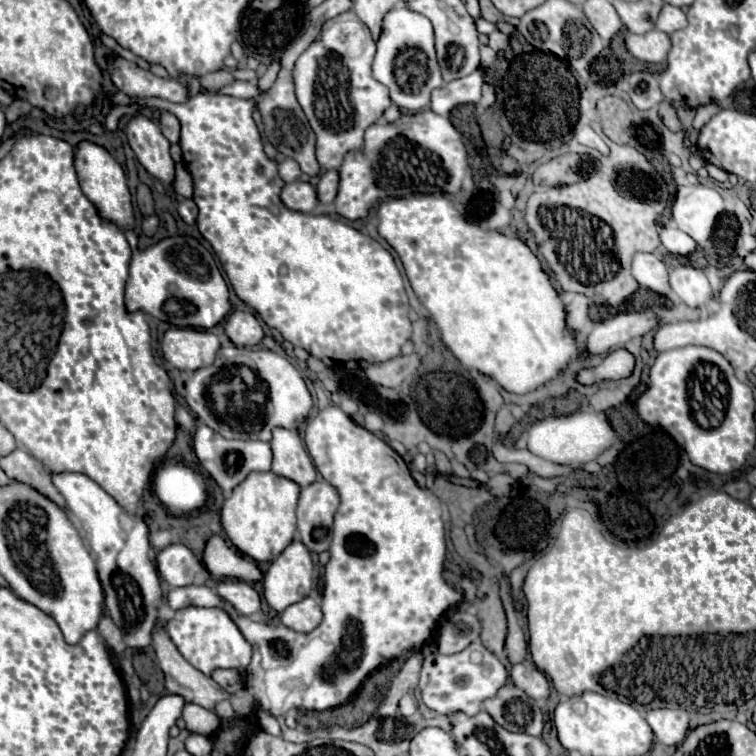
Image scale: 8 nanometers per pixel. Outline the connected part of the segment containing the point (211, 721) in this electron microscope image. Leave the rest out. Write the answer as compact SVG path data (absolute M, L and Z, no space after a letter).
M187 704L183 708L183 720L185 720L185 730L187 732L203 734L203 736L213 734L221 724L221 720L211 710L205 710L197 704Z

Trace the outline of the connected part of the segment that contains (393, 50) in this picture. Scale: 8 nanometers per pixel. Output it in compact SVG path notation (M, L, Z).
M403 4L393 6L385 18L383 28L377 38L377 54L373 60L373 78L385 84L391 92L391 100L407 112L419 112L429 106L429 96L435 88L443 86L441 68L435 58L433 26L429 20Z

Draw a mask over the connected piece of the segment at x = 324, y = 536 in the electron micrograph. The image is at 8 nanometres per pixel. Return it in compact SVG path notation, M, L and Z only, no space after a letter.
M315 480L313 484L301 488L297 502L297 532L299 540L311 552L329 550L333 516L339 506L337 490L325 482Z

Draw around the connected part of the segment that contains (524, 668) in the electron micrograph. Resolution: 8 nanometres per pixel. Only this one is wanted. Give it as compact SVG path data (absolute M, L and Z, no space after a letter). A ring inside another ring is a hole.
M525 660L511 668L511 682L537 702L547 700L551 696L549 680L537 670L537 666L531 660Z

